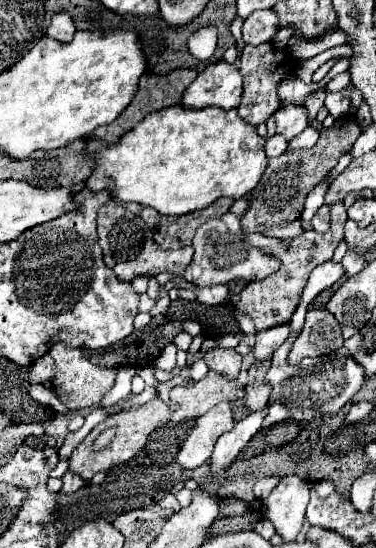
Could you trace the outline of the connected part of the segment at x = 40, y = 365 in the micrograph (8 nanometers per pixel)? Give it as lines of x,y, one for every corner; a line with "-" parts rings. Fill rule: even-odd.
43,355
41,359
35,361
35,365
31,367
29,379
33,383
45,383
53,377
53,359
49,359
49,355

